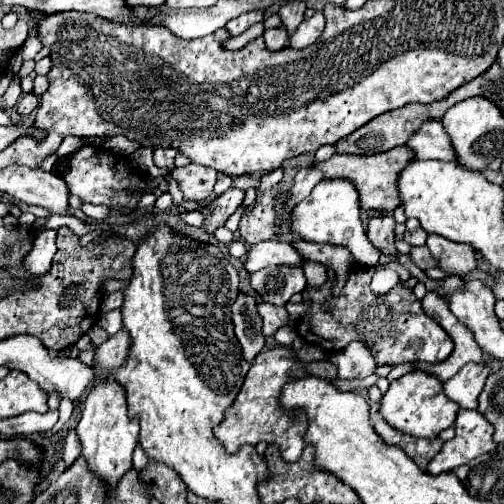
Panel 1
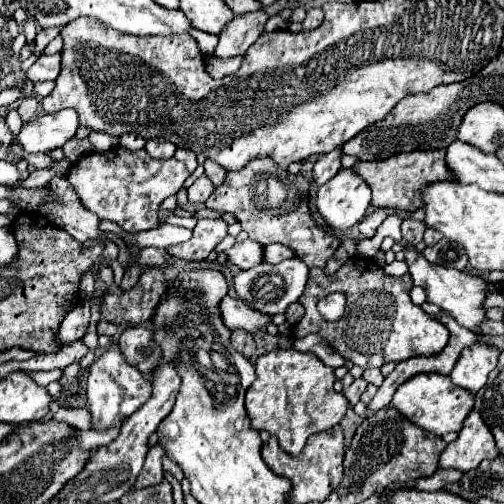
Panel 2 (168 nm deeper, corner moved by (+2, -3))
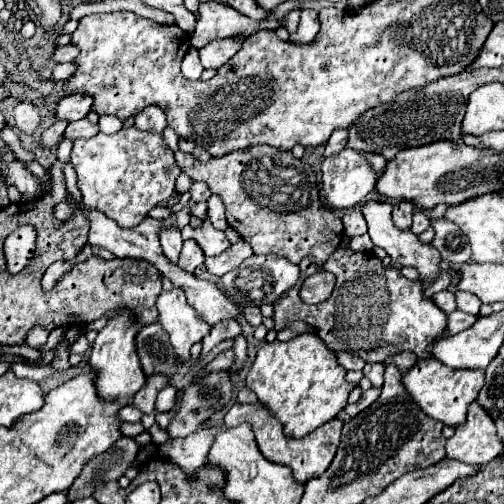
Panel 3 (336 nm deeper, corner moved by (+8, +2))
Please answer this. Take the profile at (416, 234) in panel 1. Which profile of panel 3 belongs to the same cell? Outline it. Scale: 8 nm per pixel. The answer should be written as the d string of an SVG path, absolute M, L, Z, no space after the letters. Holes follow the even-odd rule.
M400 202L400 204L394 206L392 218L394 218L396 228L400 228L400 230L410 230L410 226L412 226L412 216L414 216L414 204L410 204L410 202Z

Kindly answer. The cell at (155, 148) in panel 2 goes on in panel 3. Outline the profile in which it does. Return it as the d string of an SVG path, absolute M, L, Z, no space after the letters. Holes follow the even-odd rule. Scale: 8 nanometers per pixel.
M148 106L136 116L136 128L142 128L144 132L156 132L162 134L166 128L166 116L158 106Z

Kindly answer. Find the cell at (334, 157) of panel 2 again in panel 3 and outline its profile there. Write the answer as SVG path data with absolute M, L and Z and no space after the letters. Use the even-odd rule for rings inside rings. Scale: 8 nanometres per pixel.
M336 130L336 132L330 136L330 140L326 142L324 158L332 156L332 154L336 154L336 152L340 152L340 150L344 150L346 140L348 140L348 130Z

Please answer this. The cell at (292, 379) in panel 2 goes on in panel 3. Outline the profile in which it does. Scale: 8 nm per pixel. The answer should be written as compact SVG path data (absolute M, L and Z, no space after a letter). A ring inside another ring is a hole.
M302 334L288 342L266 342L258 350L246 376L246 388L252 390L268 412L284 424L284 434L288 438L302 438L336 418L346 406L346 398L356 384L348 384L344 374L346 370L336 362L334 352L328 350L316 334Z

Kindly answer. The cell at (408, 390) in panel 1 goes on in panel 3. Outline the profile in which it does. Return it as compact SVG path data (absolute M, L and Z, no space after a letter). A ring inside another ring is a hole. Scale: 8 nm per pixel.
M436 358L418 360L404 376L402 384L416 400L418 408L426 412L426 416L440 420L446 426L460 426L466 420L468 406L476 400L482 384L484 384L484 372L470 372L470 370L452 370L440 364Z

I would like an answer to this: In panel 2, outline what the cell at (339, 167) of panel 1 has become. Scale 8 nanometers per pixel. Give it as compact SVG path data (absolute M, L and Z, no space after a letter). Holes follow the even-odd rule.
M412 151L398 153L384 161L358 161L354 171L370 185L374 207L392 207L404 211L416 211L424 207L422 189L436 181L454 181L454 173L446 167L444 151Z

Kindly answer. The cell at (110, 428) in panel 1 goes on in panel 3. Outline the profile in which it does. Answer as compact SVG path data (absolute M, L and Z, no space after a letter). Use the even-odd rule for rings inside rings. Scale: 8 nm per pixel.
M126 310L116 312L108 324L98 332L94 344L92 344L92 352L90 352L90 368L94 370L96 378L94 378L94 386L96 392L102 400L106 402L120 402L120 404L130 404L132 396L144 386L146 376L140 368L138 362L138 354L136 354L136 346L134 346L134 338L136 338L136 328L132 324L132 316Z

